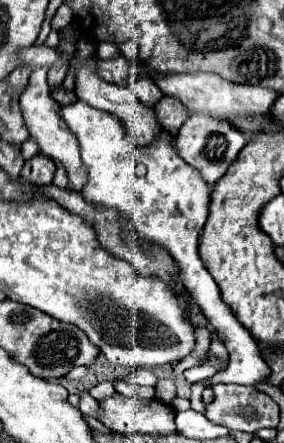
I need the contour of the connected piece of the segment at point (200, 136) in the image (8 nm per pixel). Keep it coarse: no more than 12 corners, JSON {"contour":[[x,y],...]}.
{"contour":[[195,113],[179,129],[177,153],[213,185],[249,137]]}

